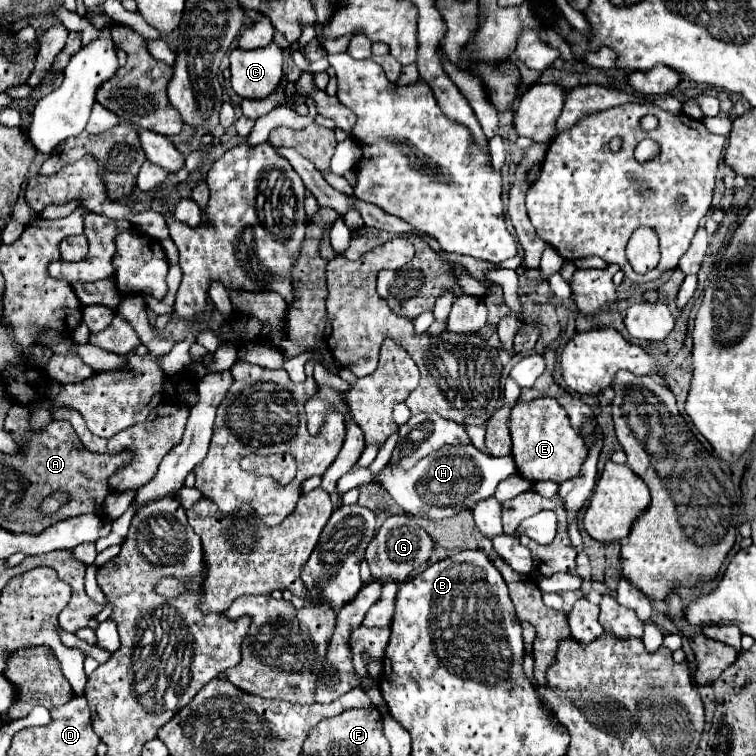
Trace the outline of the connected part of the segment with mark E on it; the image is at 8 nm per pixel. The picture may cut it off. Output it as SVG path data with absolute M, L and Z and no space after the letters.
M549 397L535 399L531 403L515 403L511 409L509 433L513 439L513 459L517 465L517 473L531 483L553 481L559 485L561 481L569 481L569 477L577 477L589 453L583 437L571 427L565 409Z

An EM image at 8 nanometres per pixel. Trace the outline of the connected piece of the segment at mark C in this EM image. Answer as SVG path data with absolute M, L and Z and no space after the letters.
M275 43L251 51L233 49L229 59L231 87L243 99L265 99L281 81L283 51Z

